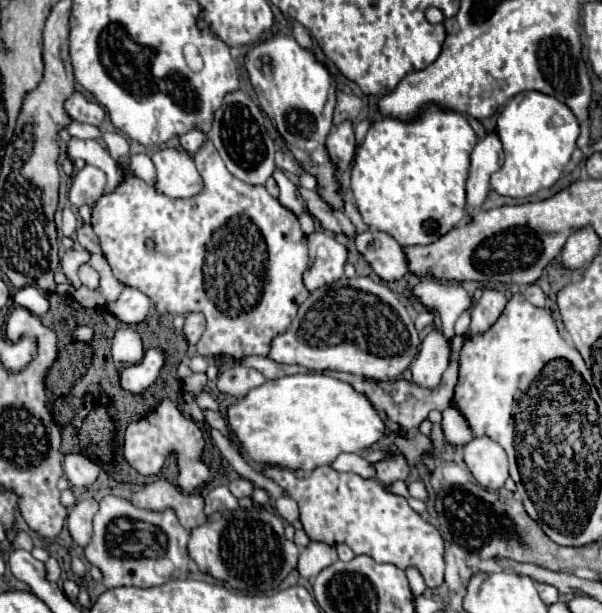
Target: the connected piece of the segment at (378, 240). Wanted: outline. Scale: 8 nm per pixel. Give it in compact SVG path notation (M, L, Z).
M367 229L365 233L357 233L355 249L385 283L397 281L407 273L407 259L403 247L383 231Z

